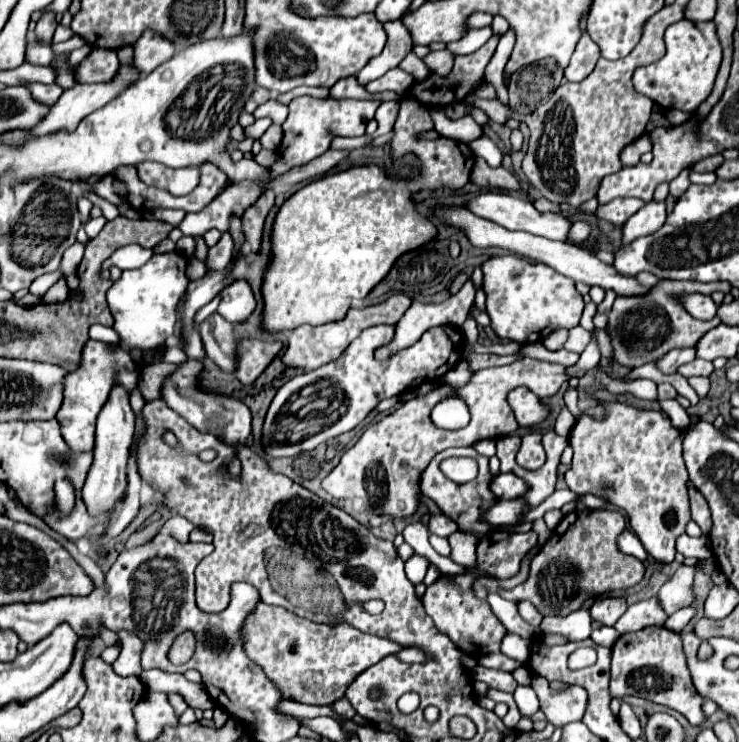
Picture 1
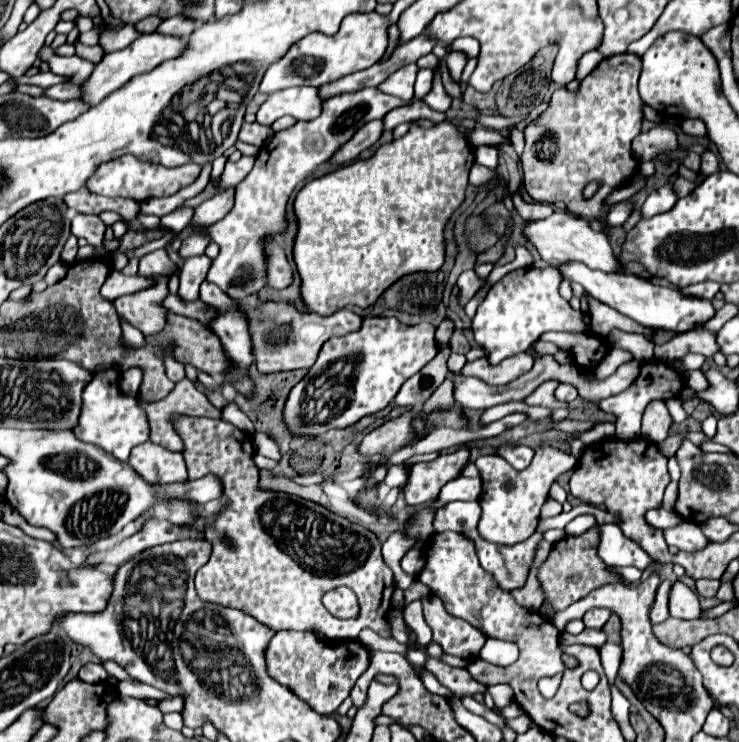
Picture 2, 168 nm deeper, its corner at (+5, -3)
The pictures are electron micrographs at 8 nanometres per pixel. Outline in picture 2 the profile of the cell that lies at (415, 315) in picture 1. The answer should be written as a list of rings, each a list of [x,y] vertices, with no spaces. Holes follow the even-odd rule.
[[[474,270],[462,272],[460,278],[458,278],[458,288],[460,288],[460,292],[458,292],[458,302],[464,306],[464,304],[476,294],[476,290],[478,290],[482,284],[484,284],[484,280],[478,280],[476,274],[474,274]]]

